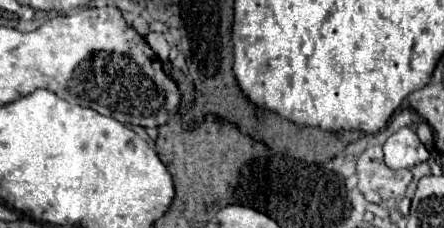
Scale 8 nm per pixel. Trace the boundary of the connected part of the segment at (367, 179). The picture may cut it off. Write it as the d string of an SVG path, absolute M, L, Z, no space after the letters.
M369 147L357 161L359 191L371 203L383 203L405 195L413 175L409 169L393 171L383 161L381 147Z

